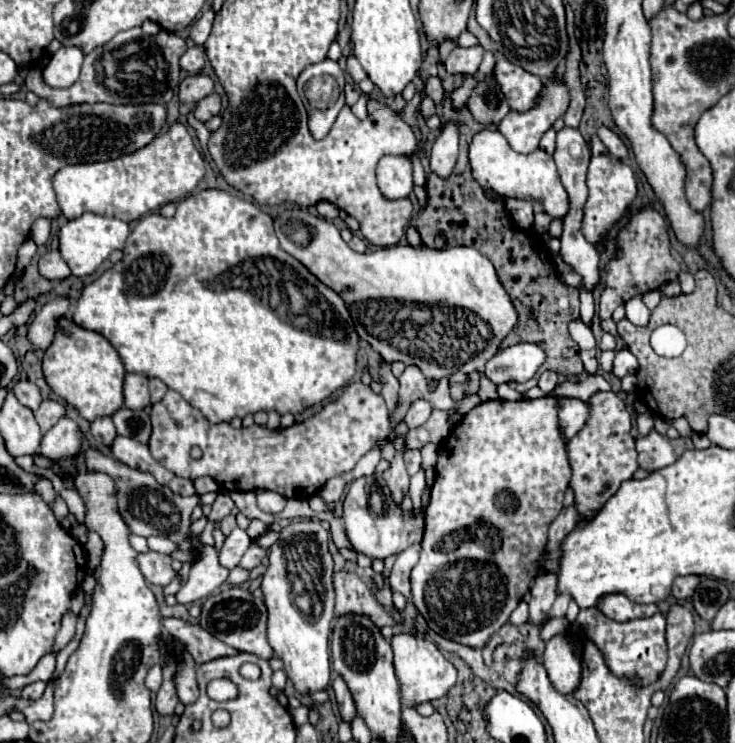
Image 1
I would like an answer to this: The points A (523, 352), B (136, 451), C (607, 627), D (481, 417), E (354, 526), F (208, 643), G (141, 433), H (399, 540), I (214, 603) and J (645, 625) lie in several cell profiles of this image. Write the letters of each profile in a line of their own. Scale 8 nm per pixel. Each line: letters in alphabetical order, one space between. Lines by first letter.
A
B
C J
D
E H
F
G
I

